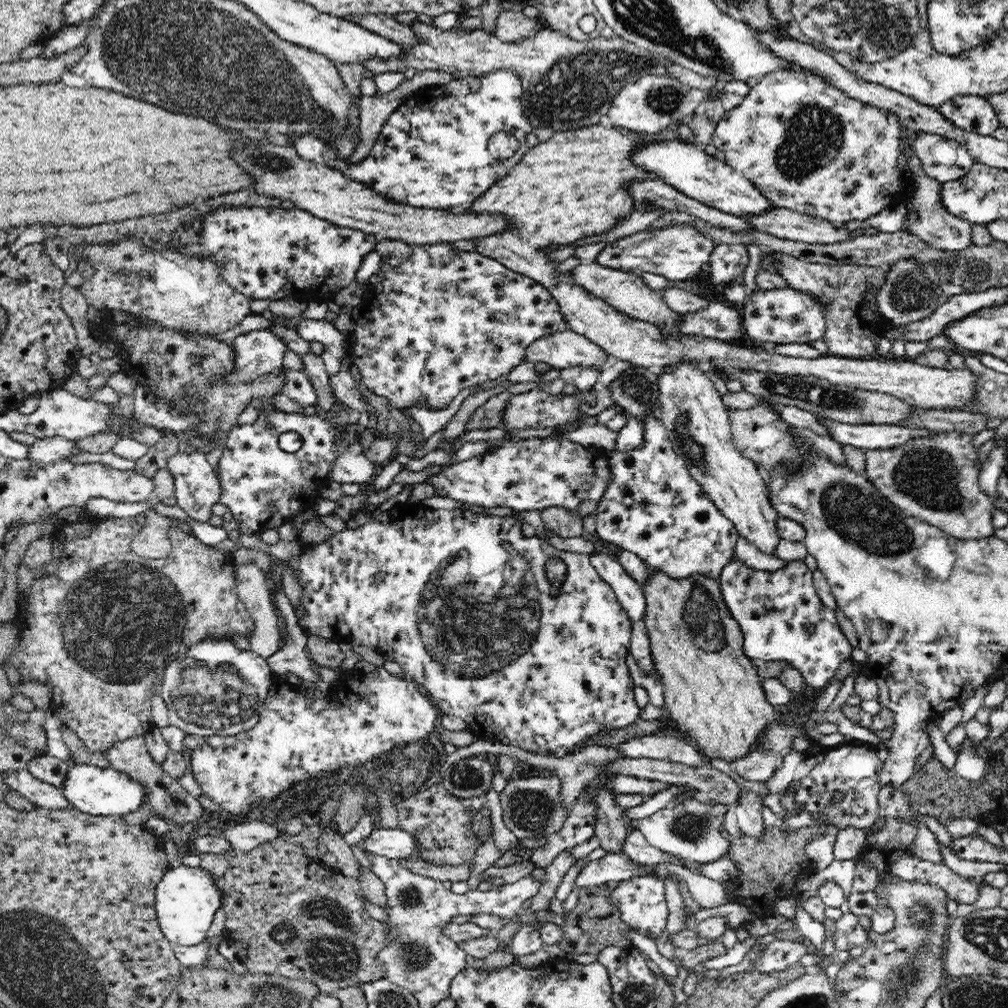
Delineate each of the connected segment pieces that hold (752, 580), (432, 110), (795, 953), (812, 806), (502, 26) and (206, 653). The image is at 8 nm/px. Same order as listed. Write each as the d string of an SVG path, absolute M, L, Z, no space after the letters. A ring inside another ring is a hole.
M734 558L726 566L718 582L725 604L730 609L733 618L739 623L745 654L750 659L786 660L787 665L800 671L805 680L804 684L812 684L815 688L828 685L834 672L840 668L840 664L844 660L851 659L852 644L848 642L840 629L835 611L826 608L816 594L813 572L803 561L790 561L785 568L777 572L768 572L750 569L739 562L738 558Z
M495 71L486 77L454 79L449 84L432 89L420 89L409 95L399 108L390 114L376 139L374 152L360 162L351 163L347 157L339 160L336 168L350 179L362 181L374 191L398 203L406 203L415 208L464 209L473 204L482 194L502 180L516 164L528 153L526 142L528 134L534 132L533 126L524 113L522 102L522 83L514 73ZM499 132L509 132L519 143L516 153L510 158L497 159L488 152L490 136Z
M774 939L764 947L753 962L756 972L778 972L798 963L804 954L808 954L804 940L788 941Z
M848 742L835 748L829 748L825 754L824 761L818 763L810 774L804 777L800 782L800 787L794 794L793 814L799 815L800 812L808 810L811 813L820 813L825 816L828 824L832 824L844 830L851 826L852 828L868 829L878 818L880 812L879 792L881 782L879 781L879 772L882 770L883 756L877 750L870 749L868 746L853 746ZM836 792L841 792L843 797L836 803L832 803L832 796Z
M520 8L501 10L496 18L495 35L507 43L519 43L531 36L532 31L540 30L544 25L537 18L526 17Z
M210 637L198 644L192 644L190 652L186 656L180 656L166 668L164 684L160 690L166 703L169 724L184 731L184 734L205 736L228 736L249 728L259 721L259 716L265 704L271 684L275 679L267 659L249 650L241 650L228 639Z

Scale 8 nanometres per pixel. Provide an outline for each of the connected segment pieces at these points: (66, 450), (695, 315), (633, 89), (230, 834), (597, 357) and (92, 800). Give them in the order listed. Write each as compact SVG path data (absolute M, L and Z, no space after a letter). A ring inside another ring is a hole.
M55 436L38 439L34 444L28 445L28 460L33 462L54 463L57 460L80 454L80 449L76 447L76 441L64 437Z
M711 300L706 308L698 312L680 313L679 318L682 320L677 324L679 332L686 335L734 342L744 334L740 308L715 300Z
M642 76L635 82L626 84L612 102L608 117L615 127L628 128L634 132L654 134L669 127L674 121L688 117L704 102L706 91L690 88L675 78L662 76Z
M255 818L253 821L230 826L222 837L232 846L230 852L224 852L222 855L230 858L266 844L266 842L274 841L280 837L280 832L274 825Z
M570 328L536 340L528 348L524 360L546 362L552 369L581 367L593 370L600 370L604 362L610 362L602 348Z
M76 764L68 768L66 780L58 786L71 806L94 816L124 816L138 810L146 802L144 785L132 779L124 770L112 767L100 768L91 764Z

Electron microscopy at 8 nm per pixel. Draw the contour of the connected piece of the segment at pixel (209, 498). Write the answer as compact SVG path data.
M200 449L191 452L191 454L180 453L176 450L170 458L166 468L172 472L174 485L176 485L176 504L185 510L190 518L198 522L206 522L212 518L212 506L220 502L220 481L214 475L212 467L206 461L206 454Z

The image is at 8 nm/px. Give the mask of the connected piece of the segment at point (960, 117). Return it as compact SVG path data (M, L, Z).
M955 96L937 110L956 127L981 136L991 136L1002 125L990 102L979 96Z

